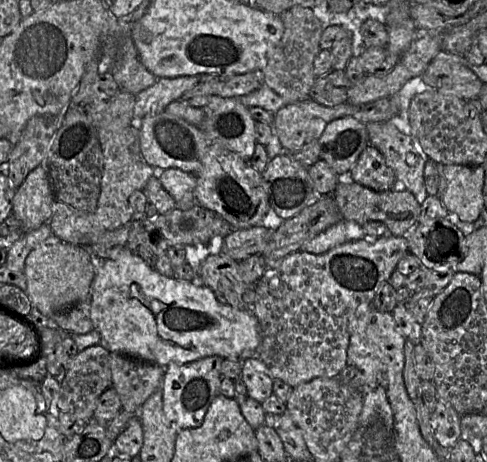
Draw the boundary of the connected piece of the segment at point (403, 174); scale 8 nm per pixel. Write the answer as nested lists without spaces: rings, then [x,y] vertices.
[[[399,115],[388,122],[366,123],[368,142],[376,147],[384,156],[387,165],[394,171],[398,185],[411,192],[419,204],[427,198],[424,183],[424,168],[429,157],[424,153],[417,139],[411,136],[410,130],[401,124]]]

